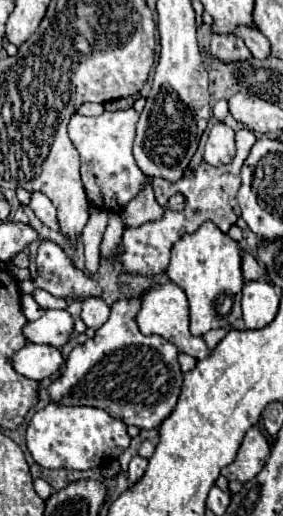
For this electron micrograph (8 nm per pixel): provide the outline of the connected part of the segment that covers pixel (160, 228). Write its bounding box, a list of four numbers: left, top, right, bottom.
[122,128,256,276]

